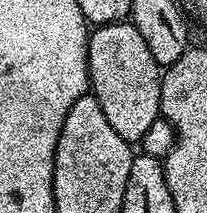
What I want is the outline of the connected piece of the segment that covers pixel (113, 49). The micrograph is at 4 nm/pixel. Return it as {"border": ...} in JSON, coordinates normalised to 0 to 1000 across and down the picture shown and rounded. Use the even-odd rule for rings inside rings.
{"border":[[[628,99],[459,122],[415,192],[415,291],[435,338],[430,404],[454,460],[483,474],[483,512],[502,512],[502,549],[522,549],[522,587],[541,587],[541,606],[560,606],[560,624],[580,624],[609,671],[681,676],[696,624],[715,624],[715,601],[734,592],[734,568],[773,554],[783,333],[734,249],[715,249],[715,207],[696,174],[676,174],[676,136],[657,136]]]}

